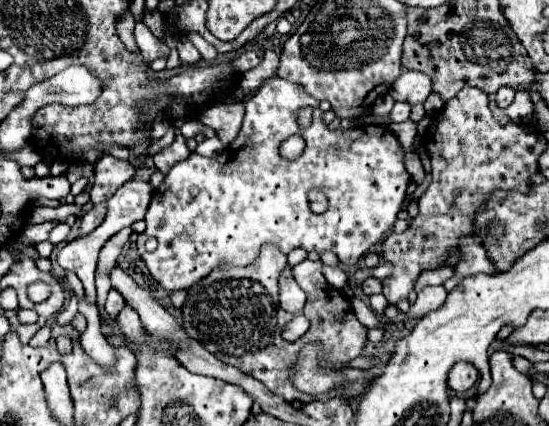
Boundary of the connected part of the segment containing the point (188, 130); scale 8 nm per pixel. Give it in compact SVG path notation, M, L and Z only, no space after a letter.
M193 119L185 122L180 131L186 139L195 138L198 133L202 133L205 138L211 138L216 135L213 129L205 126L199 120Z

